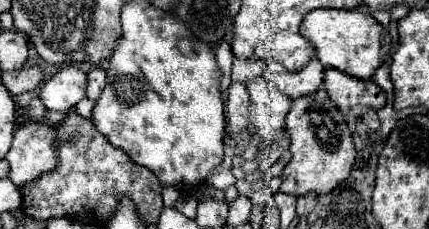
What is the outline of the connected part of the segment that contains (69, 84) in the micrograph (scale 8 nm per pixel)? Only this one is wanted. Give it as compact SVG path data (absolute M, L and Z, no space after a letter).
M67 66L65 70L53 74L41 88L39 98L43 100L47 110L67 112L73 108L83 96L87 88L87 76L75 66Z

